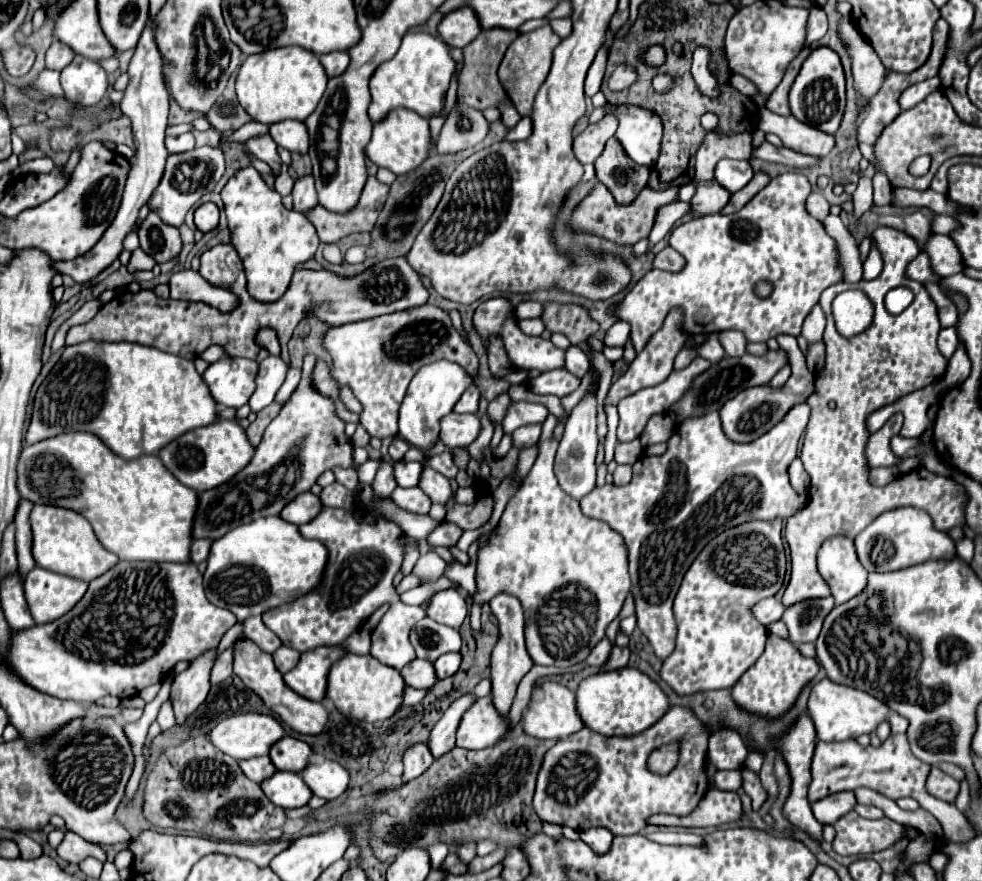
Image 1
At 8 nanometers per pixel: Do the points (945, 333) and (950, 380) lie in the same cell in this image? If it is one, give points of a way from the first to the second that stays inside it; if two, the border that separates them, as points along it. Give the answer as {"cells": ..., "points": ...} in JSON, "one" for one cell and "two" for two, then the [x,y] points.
{"cells":"two","points":[[948,361],[950,361],[950,358],[952,358],[954,352],[956,352],[956,350],[958,349],[959,343]]}

